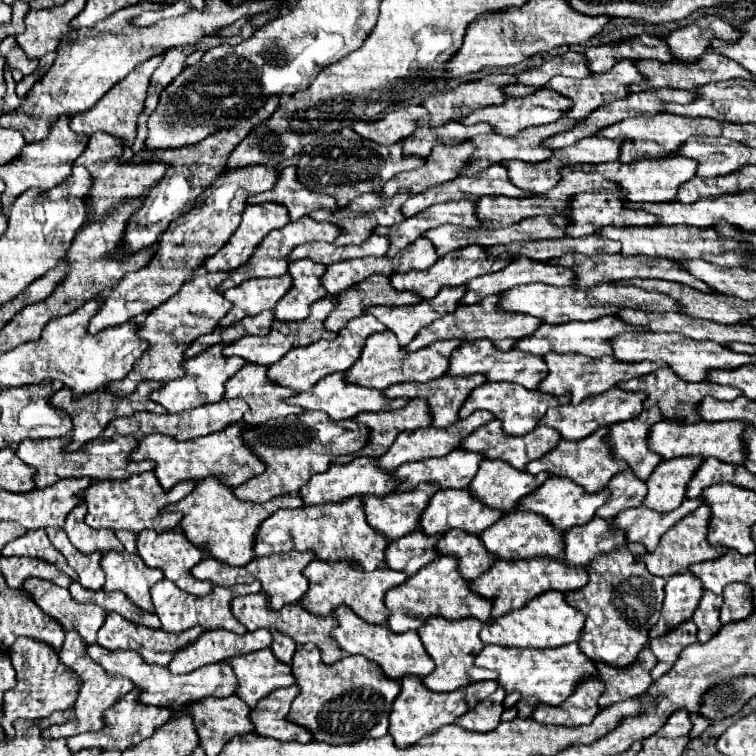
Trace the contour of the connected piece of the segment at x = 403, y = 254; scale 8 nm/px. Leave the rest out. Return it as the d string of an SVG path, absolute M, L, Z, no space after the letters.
M418 238L404 250L400 250L392 258L394 272L408 272L408 270L424 270L430 268L432 262L436 262L438 256L434 252L434 246L426 238Z

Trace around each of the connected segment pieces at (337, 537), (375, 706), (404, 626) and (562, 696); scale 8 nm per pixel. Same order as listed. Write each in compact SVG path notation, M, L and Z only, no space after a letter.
M360 496L348 498L338 504L320 504L306 506L296 510L278 510L266 518L258 532L254 534L254 556L278 554L278 552L312 552L316 560L324 562L354 562L364 572L376 570L384 562L384 550L388 540L382 534L376 534L360 510Z
M304 644L296 648L296 654L292 658L292 676L296 678L296 686L300 688L300 694L294 698L288 720L304 726L310 734L312 740L316 742L326 742L326 744L352 744L362 738L382 738L388 734L388 714L392 710L392 702L400 692L398 682L384 678L380 674L380 666L364 656L346 656L340 658L336 664L328 666L320 658L320 650L314 644Z
M436 558L434 562L426 564L406 582L388 590L384 604L390 612L386 624L392 632L418 630L430 616L442 616L446 620L460 620L472 616L486 622L492 610L492 602L488 602L486 598L478 598L478 594L472 594L468 590L468 582L464 582L464 578L460 578L456 570L456 558Z
M576 642L560 646L556 650L512 650L500 646L484 646L474 664L482 668L494 668L498 672L498 684L508 694L518 692L522 698L534 696L550 706L558 706L560 702L564 702L584 676L596 674L594 662L580 652Z

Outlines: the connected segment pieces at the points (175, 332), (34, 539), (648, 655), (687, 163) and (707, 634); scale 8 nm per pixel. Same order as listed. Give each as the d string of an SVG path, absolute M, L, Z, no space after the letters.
M222 272L198 274L188 282L184 282L184 286L170 300L154 308L136 330L136 334L148 342L148 350L134 362L134 368L126 378L118 382L110 382L104 390L114 396L126 396L126 394L132 394L142 380L170 382L180 378L184 374L184 370L180 368L184 360L182 354L188 348L188 344L198 336L212 332L218 326L220 318L224 318L224 314L232 306L230 302L224 300L220 292L214 290L218 284L222 284Z
M42 528L34 530L34 532L26 532L22 538L18 538L16 542L10 542L2 550L2 556L16 556L16 554L46 560L46 562L54 564L58 570L62 570L64 574L68 574L72 580L76 580L76 572L68 566L66 558L48 542L46 532Z
M648 646L640 650L636 662L632 662L628 668L598 666L598 678L606 686L606 690L598 698L598 704L610 706L612 702L622 702L624 698L644 694L652 684L650 670L654 666L656 666L656 656L650 652Z
M644 158L644 160L634 160L630 164L620 164L620 162L608 162L600 166L592 164L578 164L578 166L566 166L560 170L560 174L572 172L572 170L584 170L584 172L602 172L608 180L618 184L620 190L626 192L624 202L674 202L676 200L676 190L680 184L688 182L694 172L696 172L696 162L690 158Z
M704 590L704 596L698 602L698 608L694 610L694 624L698 626L698 640L700 642L708 642L720 628L720 606L722 606L722 596L718 594L708 594L708 590Z

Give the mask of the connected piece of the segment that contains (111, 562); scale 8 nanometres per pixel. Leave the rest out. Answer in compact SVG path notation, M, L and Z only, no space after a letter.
M108 552L102 556L102 568L106 572L104 592L124 592L144 612L154 612L150 600L150 588L164 578L158 568L144 566L138 554Z

